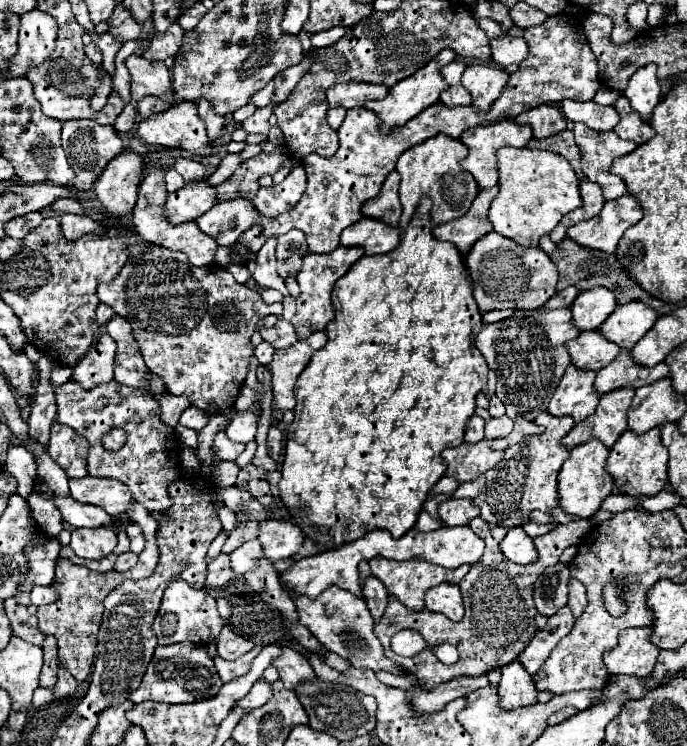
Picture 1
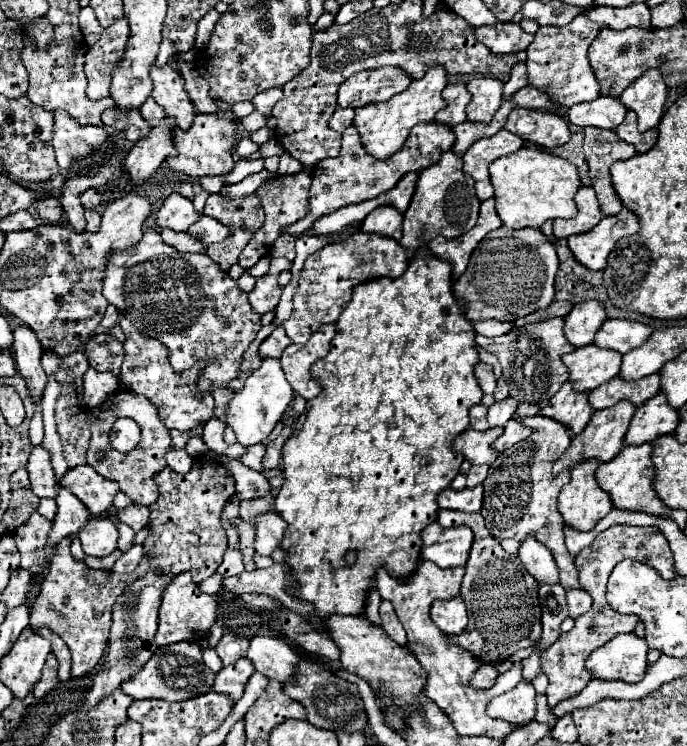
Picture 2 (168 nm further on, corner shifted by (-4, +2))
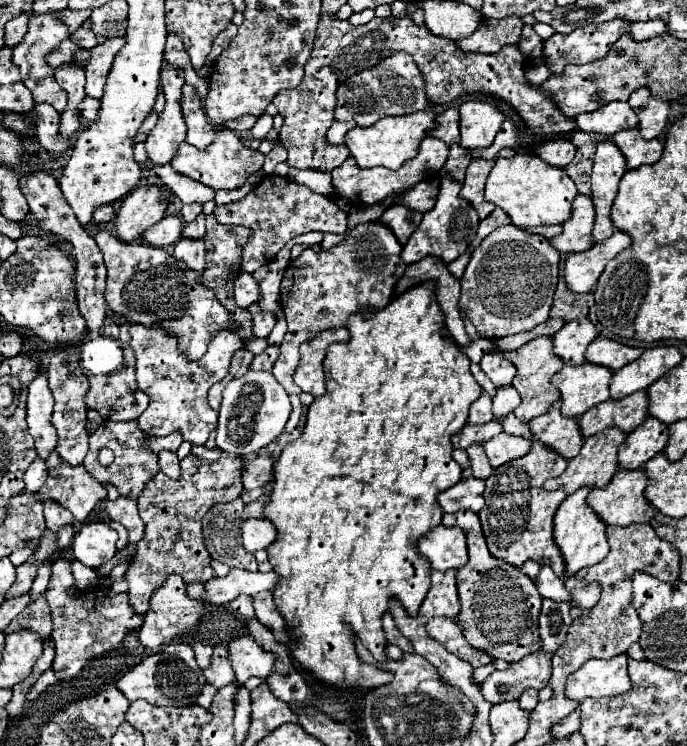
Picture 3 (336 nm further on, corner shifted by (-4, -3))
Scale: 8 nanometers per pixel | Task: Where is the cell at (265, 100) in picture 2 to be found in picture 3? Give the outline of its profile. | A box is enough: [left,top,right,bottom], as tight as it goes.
[224,115,256,131]

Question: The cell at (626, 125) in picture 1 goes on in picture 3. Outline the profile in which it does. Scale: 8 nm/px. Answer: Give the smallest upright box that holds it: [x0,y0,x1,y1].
[612,129,662,169]

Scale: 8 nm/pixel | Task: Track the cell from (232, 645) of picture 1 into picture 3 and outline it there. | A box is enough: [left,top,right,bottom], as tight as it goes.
[204,645,234,689]

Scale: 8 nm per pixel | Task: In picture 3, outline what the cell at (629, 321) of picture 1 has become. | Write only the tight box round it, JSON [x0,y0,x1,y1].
[586,337,644,371]

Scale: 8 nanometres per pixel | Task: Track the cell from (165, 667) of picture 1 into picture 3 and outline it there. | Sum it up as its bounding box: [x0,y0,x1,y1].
[116,643,206,707]

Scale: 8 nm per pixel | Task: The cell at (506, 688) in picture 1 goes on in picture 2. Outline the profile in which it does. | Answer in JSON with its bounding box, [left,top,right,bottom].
[486,682,536,726]

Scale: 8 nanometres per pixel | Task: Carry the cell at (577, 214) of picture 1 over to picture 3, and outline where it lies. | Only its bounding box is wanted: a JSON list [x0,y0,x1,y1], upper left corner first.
[550,195,594,253]

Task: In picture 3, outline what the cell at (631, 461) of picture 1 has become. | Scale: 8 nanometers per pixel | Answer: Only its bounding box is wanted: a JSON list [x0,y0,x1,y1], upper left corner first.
[588,469,658,527]

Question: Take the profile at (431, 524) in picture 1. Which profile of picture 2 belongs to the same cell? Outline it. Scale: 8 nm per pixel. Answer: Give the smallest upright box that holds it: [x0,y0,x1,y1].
[438,512,540,664]

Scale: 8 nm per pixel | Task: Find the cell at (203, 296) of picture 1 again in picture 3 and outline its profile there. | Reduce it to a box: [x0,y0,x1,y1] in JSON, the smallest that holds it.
[94,229,238,361]

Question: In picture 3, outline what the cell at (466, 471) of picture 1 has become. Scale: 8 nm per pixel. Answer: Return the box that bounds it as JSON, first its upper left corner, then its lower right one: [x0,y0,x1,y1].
[452,421,502,449]

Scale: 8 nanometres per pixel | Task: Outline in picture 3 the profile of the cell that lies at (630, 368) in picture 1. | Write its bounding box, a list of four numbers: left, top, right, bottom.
[580,391,648,437]

